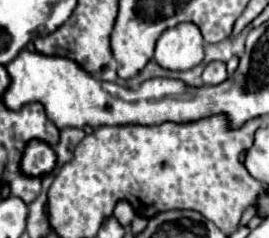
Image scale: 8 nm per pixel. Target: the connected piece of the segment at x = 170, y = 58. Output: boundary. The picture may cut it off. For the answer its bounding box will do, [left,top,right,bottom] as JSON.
[155,23,203,71]

